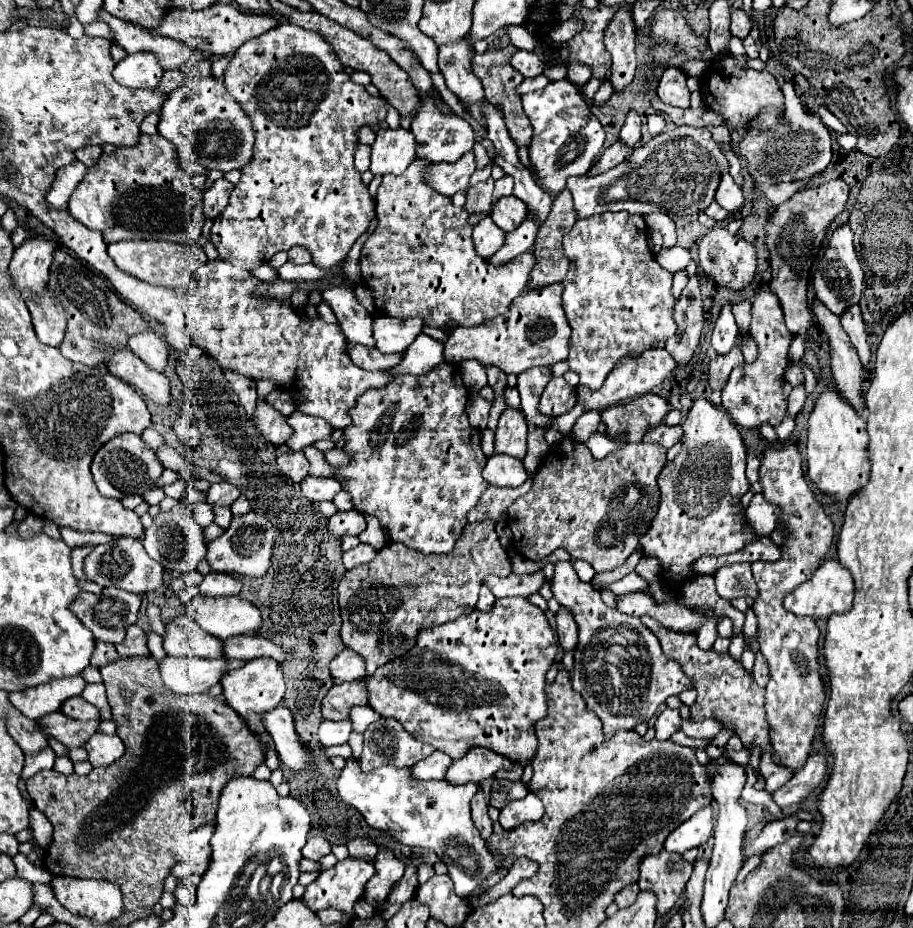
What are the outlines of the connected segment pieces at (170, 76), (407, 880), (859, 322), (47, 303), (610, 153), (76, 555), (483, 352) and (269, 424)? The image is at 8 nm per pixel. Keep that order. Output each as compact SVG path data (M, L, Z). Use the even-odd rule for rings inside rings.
M170 70L170 72L164 72L164 76L162 76L160 84L158 84L158 90L162 90L164 94L170 94L170 92L176 90L184 80L186 80L186 76L184 76L182 70L174 70L174 72Z
M407 865L404 875L397 886L390 892L387 902L402 905L414 897L419 886L417 868Z
M850 306L850 310L846 310L846 314L842 314L840 318L842 318L842 328L846 330L846 334L850 336L852 344L856 346L862 364L868 366L872 354L870 354L868 336L866 336L866 330L864 330L864 320L862 320L860 308L858 306Z
M52 292L46 294L38 302L26 302L32 314L32 324L38 338L48 346L60 346L66 330L66 314L64 308L54 300Z
M614 142L610 148L606 148L604 152L602 152L602 156L600 156L600 160L590 168L590 172L586 174L586 176L594 176L594 174L604 174L606 170L610 170L610 168L614 168L616 164L620 164L620 162L624 162L628 156L632 154L632 150L626 150L624 148L624 144L618 144L618 142Z
M90 544L74 548L71 554L72 569L74 576L78 579L89 581L83 572L83 561L85 557L92 551L94 547Z
M552 284L546 286L542 290L530 290L530 292L522 292L508 308L508 312L492 318L490 322L482 322L482 326L468 326L468 328L460 328L458 330L450 330L448 340L444 342L444 356L448 362L458 364L462 360L474 358L482 364L494 364L500 370L504 370L506 374L520 374L532 366L552 366L560 360L568 358L568 340L570 340L570 324L566 322L564 310L562 310L562 286L560 284Z
M258 400L254 420L256 420L256 426L262 432L262 436L276 446L284 444L292 434L292 428L286 424L286 418L280 412L276 412L274 408L270 408L264 400Z

